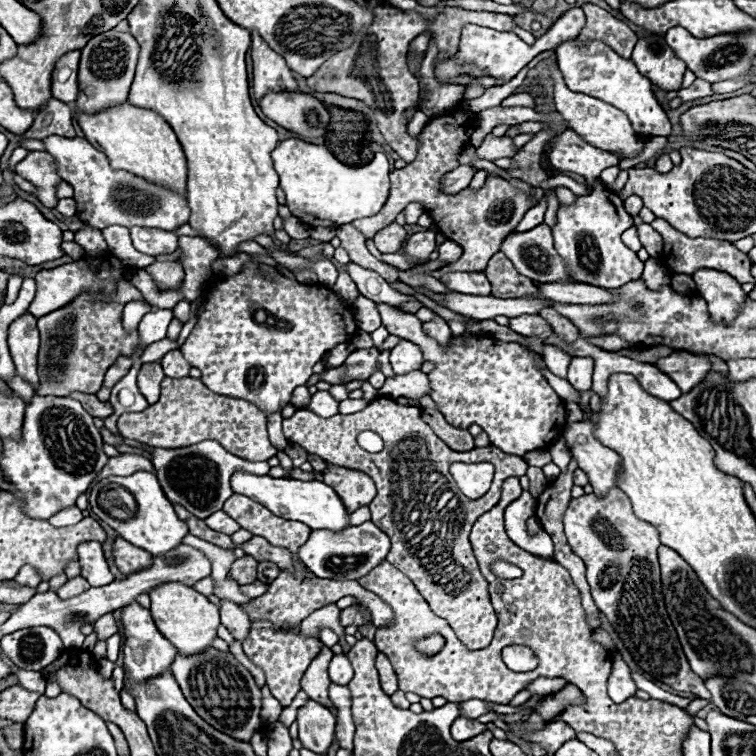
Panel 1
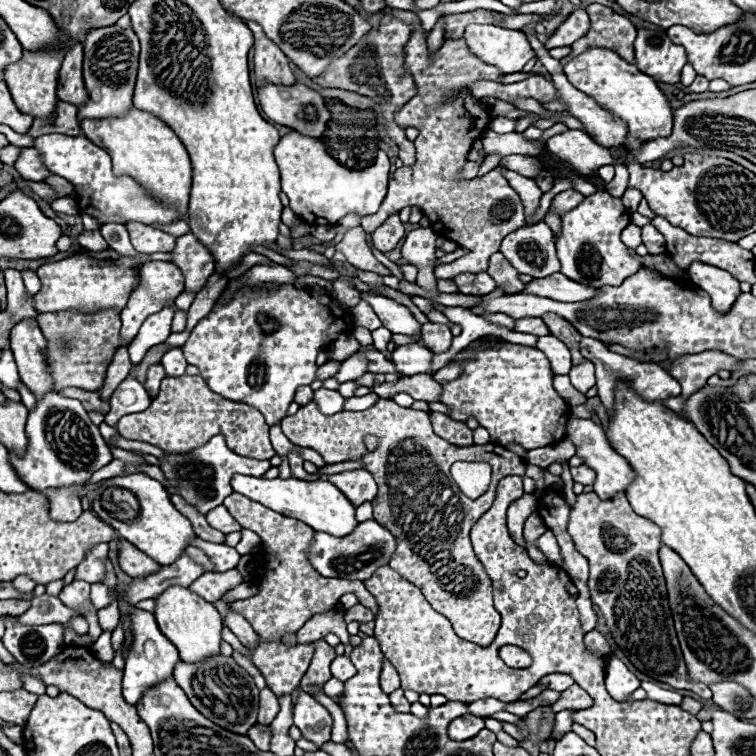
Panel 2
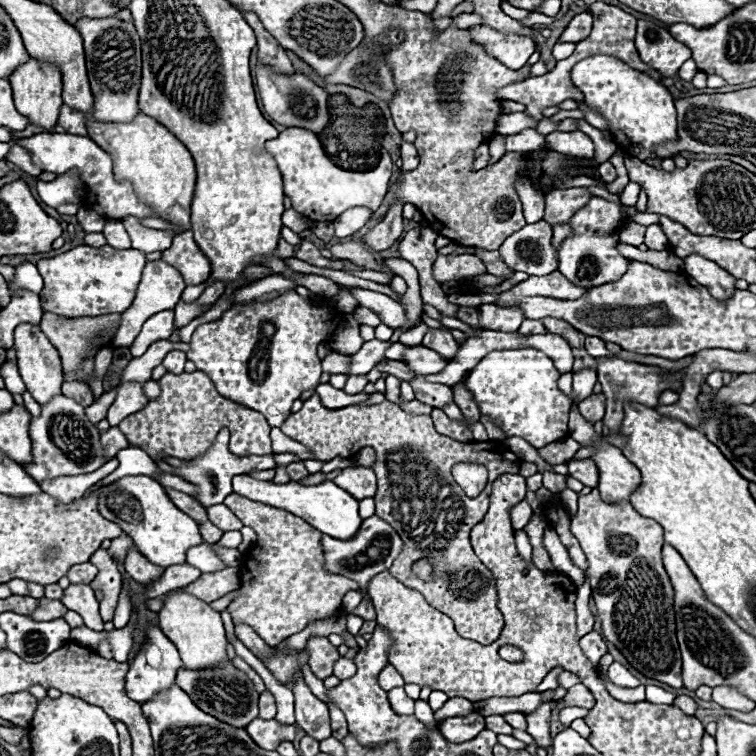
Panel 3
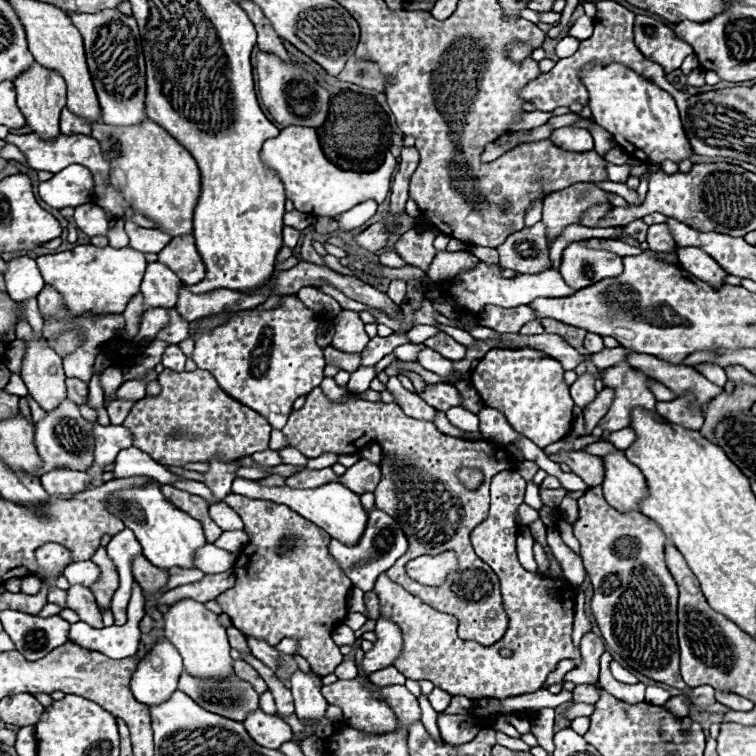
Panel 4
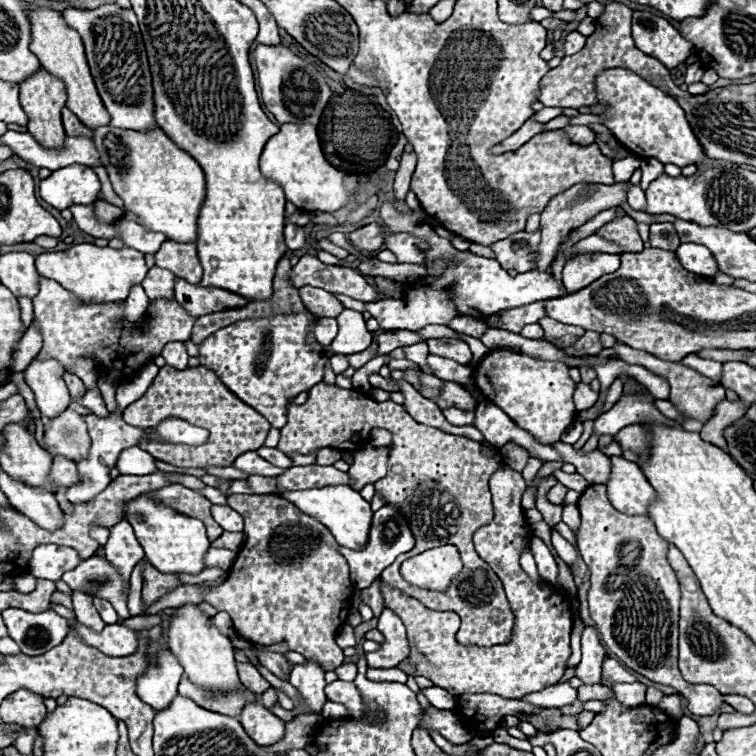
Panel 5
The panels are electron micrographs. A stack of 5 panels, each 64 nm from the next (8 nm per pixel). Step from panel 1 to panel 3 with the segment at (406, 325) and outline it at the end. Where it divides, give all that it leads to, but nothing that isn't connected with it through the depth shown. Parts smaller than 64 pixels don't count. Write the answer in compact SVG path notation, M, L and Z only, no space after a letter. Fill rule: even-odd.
M352 288L350 292L360 302L360 306L374 310L380 316L380 320L386 326L390 326L392 330L400 330L406 326L404 306L398 304L396 300L392 300L390 296L380 294L380 292L372 292L372 290L362 290L362 288ZM516 348L488 352L460 384L472 392L480 414L490 416L490 420L504 430L506 438L518 436L530 446L542 448L568 434L568 412L572 402L558 390L558 378L558 370L544 352Z

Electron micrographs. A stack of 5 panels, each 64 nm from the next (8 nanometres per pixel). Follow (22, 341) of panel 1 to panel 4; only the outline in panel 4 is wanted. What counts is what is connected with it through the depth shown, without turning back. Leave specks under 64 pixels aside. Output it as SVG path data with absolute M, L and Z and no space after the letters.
M18 322L16 324L16 338L26 342L26 350L24 350L24 358L22 358L22 370L20 376L24 380L24 384L28 386L28 394L46 410L54 410L64 398L66 398L66 386L64 386L64 370L62 370L62 358L56 354L54 348L50 348L50 344L46 342L46 338L40 338L28 322Z

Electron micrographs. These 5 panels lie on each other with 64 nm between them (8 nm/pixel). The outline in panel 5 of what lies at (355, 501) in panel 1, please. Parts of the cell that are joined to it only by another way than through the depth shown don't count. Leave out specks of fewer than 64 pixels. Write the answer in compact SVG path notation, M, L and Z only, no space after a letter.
M366 444L364 448L354 452L354 464L348 470L352 476L352 488L362 490L366 484L374 484L386 476L386 460L388 460L388 446L374 448Z

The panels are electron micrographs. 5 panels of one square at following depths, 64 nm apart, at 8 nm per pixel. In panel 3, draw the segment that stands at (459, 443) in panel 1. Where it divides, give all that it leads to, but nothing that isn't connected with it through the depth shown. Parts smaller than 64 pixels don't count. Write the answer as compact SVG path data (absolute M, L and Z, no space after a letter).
M434 408L430 416L432 416L432 420L434 420L434 428L436 428L440 434L444 434L444 436L448 436L448 438L452 438L452 440L472 442L472 432L470 432L470 428L468 428L464 422L450 420L450 418L448 418L442 410L438 410L438 408Z

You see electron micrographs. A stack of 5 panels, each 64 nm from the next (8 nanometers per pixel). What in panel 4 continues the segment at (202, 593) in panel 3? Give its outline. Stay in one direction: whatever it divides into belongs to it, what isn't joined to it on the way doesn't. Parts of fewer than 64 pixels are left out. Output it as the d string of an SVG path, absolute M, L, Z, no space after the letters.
M234 568L220 572L220 574L206 574L200 582L194 584L186 584L186 586L178 586L174 590L164 592L158 598L158 604L174 604L180 598L194 598L198 602L210 602L216 600L222 592L234 588L236 584L236 576L234 576Z

